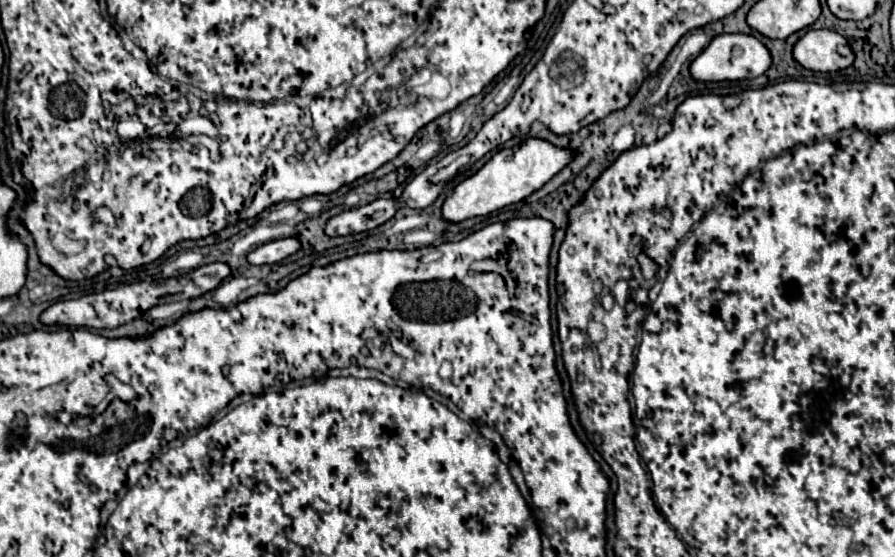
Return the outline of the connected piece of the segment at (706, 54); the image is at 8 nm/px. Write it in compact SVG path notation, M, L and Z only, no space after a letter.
M734 33L734 35L718 35L710 41L710 45L690 63L690 75L694 81L740 81L754 79L762 75L772 63L768 49L752 35Z

